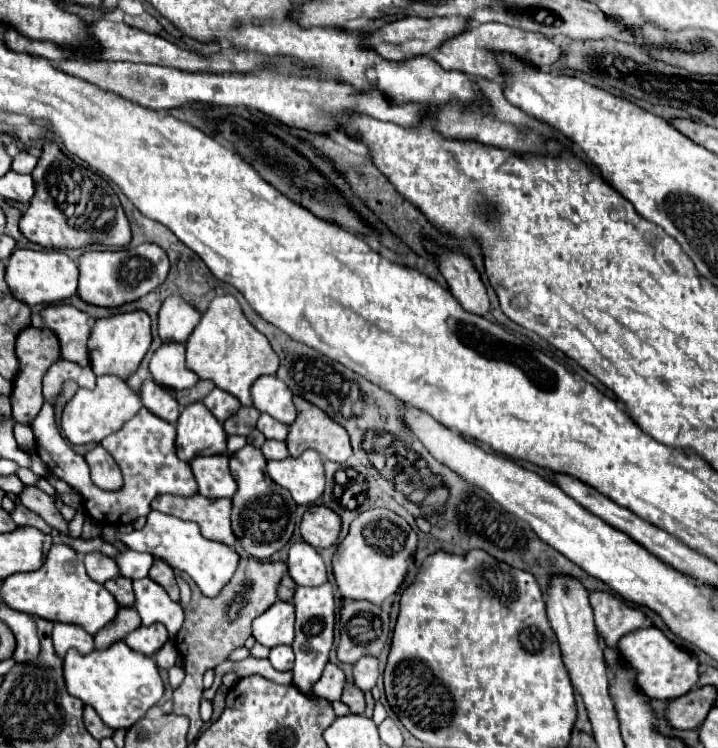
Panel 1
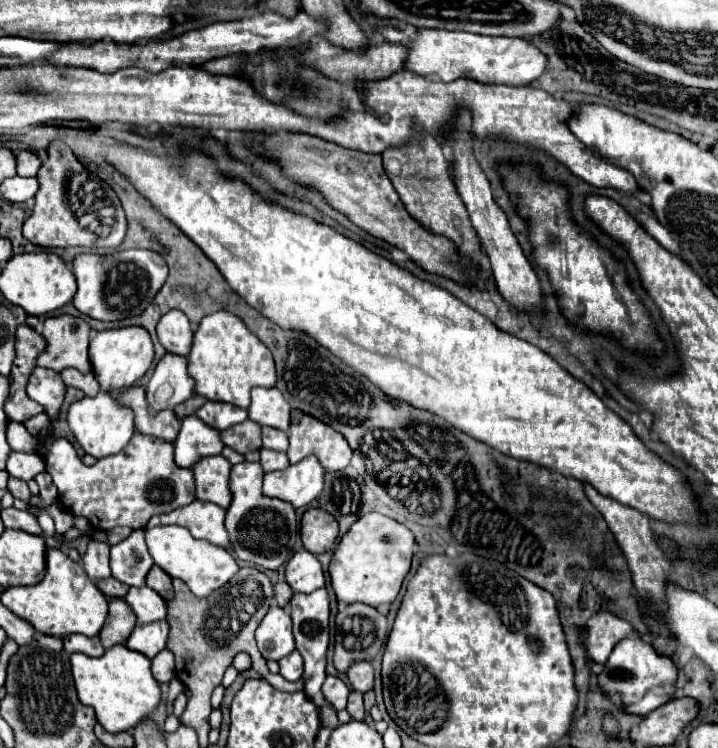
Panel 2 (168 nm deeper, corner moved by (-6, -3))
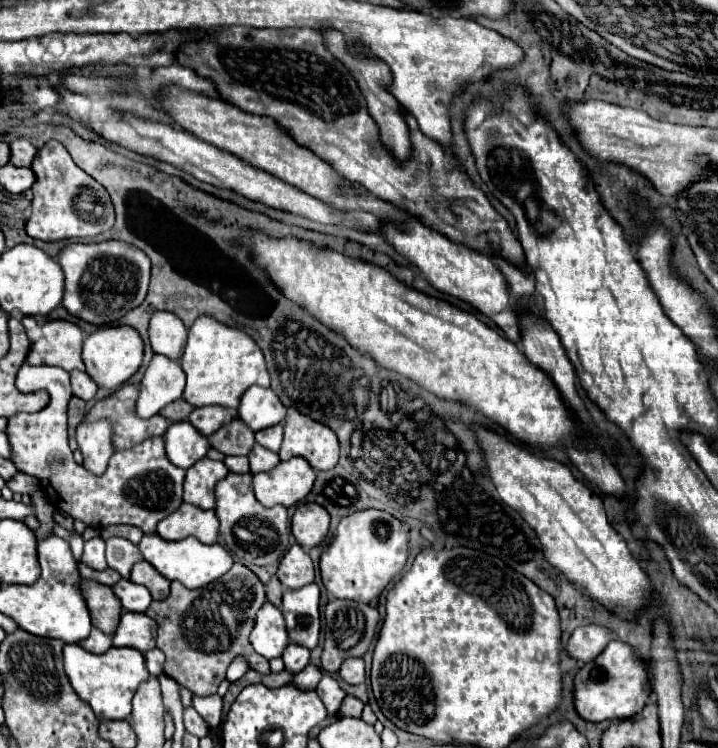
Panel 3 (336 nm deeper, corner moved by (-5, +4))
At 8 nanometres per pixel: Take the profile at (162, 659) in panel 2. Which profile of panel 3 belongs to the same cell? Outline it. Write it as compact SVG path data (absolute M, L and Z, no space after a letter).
M151 649L145 653L145 661L147 661L147 671L155 677L159 677L163 673L163 663L165 663L165 655L159 649Z

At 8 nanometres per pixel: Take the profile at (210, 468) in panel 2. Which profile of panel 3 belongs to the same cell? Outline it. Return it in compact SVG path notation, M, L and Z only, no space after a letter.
M203 457L197 461L185 475L185 487L183 487L183 501L197 505L199 509L213 509L215 497L213 489L215 483L227 477L227 469L223 461L211 461Z

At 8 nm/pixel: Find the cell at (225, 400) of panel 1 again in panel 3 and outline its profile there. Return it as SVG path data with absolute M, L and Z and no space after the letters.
M199 407L193 409L189 415L189 421L195 425L199 433L205 433L205 437L213 435L221 425L227 425L237 417L237 409L225 409L225 407Z

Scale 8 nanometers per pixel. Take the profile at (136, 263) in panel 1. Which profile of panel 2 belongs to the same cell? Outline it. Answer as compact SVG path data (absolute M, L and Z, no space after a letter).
M122 250L108 256L78 254L74 258L74 274L78 292L74 306L98 320L124 320L144 312L168 278L168 264L162 254L154 250Z

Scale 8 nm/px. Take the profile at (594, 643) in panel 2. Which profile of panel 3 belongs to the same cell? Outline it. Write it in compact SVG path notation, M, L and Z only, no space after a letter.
M599 625L577 627L567 641L567 655L581 663L593 661L593 657L597 657L611 639L613 633L609 633L609 629L605 627Z

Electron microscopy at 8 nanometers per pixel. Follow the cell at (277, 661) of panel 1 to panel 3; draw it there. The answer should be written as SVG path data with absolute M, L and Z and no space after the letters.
M289 643L287 649L283 651L283 661L285 661L287 671L299 673L309 663L309 649L305 649L305 647L297 645L297 643Z

